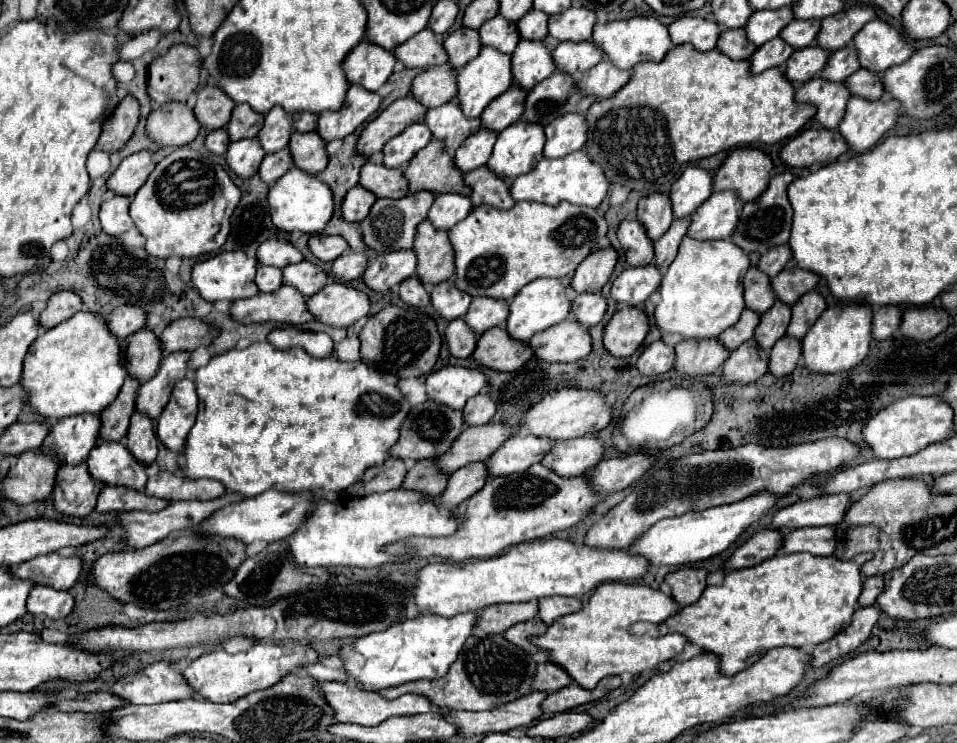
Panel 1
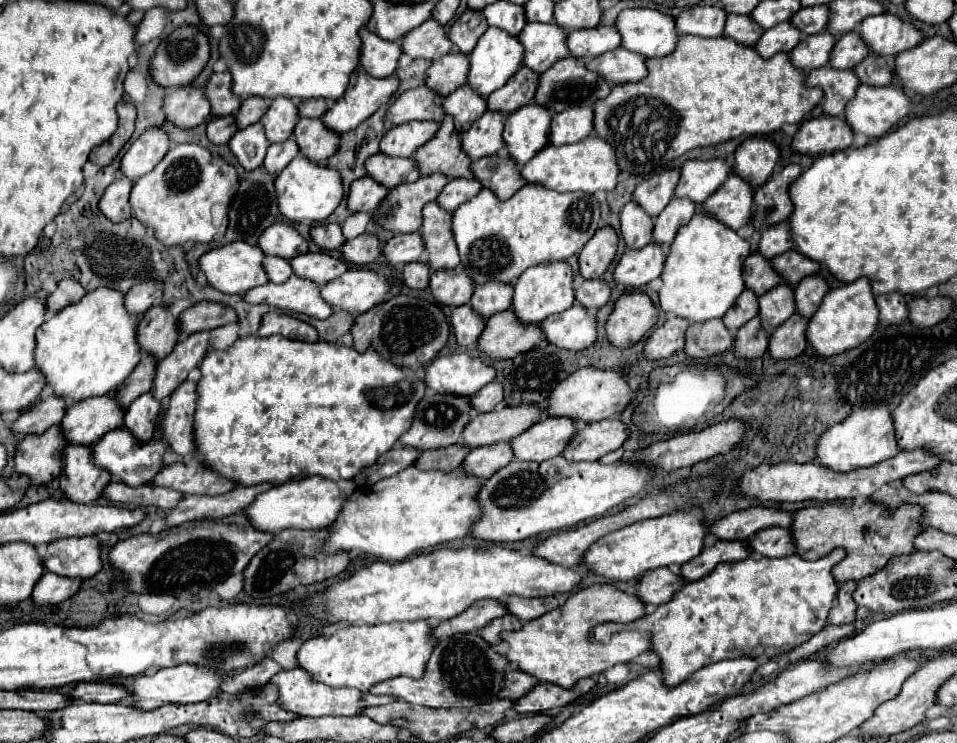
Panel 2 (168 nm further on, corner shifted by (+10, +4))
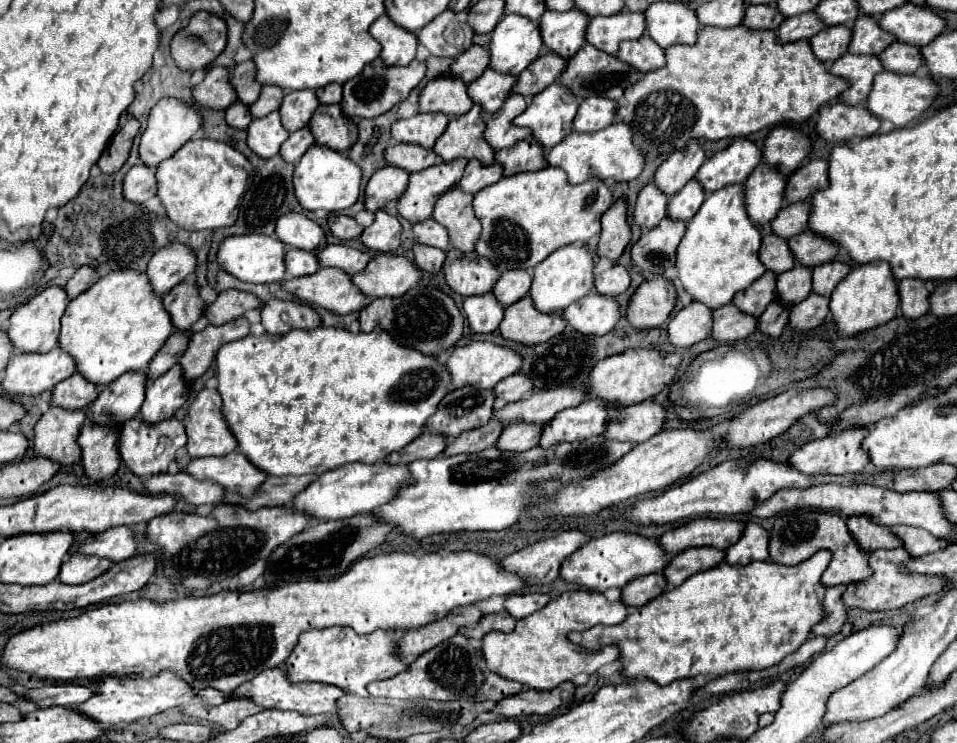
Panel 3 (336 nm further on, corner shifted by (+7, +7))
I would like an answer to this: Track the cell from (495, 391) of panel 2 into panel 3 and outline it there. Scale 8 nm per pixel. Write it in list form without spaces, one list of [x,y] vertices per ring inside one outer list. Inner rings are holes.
[[[515,373],[515,375],[509,375],[507,379],[503,379],[493,391],[495,391],[495,395],[497,395],[499,399],[519,401],[519,399],[523,399],[527,393],[533,391],[533,379],[531,379],[531,377],[525,377],[523,373]]]

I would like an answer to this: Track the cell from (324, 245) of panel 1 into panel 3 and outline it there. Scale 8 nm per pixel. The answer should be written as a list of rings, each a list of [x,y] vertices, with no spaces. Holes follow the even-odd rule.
[[[331,215],[329,217],[329,229],[341,241],[357,239],[363,233],[363,227],[353,217],[347,217],[347,215]]]

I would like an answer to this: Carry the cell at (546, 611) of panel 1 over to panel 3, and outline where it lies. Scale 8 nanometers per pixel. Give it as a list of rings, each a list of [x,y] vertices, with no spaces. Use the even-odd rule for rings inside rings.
[[[515,593],[505,599],[505,609],[515,619],[523,619],[523,617],[543,609],[549,603],[549,599],[551,597],[547,593]]]

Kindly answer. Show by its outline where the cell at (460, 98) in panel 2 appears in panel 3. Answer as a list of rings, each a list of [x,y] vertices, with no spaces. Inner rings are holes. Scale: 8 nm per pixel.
[[[487,69],[479,79],[469,83],[469,97],[473,103],[479,103],[485,113],[495,113],[511,95],[515,81],[517,77],[509,77],[509,73],[493,73],[493,69]]]

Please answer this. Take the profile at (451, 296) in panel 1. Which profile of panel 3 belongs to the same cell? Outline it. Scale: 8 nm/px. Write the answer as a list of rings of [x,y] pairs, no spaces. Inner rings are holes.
[[[457,249],[447,251],[443,269],[447,285],[463,297],[489,293],[499,279],[499,269],[491,261],[485,261],[475,253],[461,253]]]

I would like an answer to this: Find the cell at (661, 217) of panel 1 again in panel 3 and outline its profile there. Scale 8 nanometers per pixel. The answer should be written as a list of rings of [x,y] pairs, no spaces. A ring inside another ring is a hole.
[[[689,141],[685,149],[673,151],[657,169],[655,185],[663,191],[675,195],[687,181],[691,181],[697,169],[705,161],[705,147],[701,141]]]

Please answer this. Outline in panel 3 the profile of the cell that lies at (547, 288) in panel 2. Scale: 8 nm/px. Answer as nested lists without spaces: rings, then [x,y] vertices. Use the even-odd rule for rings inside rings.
[[[565,245],[565,249],[557,249],[551,253],[541,265],[533,271],[533,283],[529,289],[529,297],[533,299],[535,307],[543,313],[563,311],[573,301],[585,297],[595,289],[593,285],[593,267],[595,267],[595,253],[591,253],[585,245]]]

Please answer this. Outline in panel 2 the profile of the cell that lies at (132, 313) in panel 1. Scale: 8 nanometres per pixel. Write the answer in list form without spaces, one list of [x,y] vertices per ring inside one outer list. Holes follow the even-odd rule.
[[[148,280],[148,282],[132,286],[132,290],[126,292],[126,296],[124,296],[124,308],[130,314],[134,314],[134,316],[140,318],[160,298],[162,298],[162,284],[156,282],[156,280]]]

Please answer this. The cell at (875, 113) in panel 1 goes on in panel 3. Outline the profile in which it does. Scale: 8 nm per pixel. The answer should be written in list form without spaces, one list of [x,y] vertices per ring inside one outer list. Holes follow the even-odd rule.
[[[883,71],[875,77],[873,89],[867,99],[867,109],[879,119],[889,119],[895,127],[905,127],[915,119],[919,119],[927,111],[927,107],[937,99],[937,95],[939,95],[939,85],[931,77]]]

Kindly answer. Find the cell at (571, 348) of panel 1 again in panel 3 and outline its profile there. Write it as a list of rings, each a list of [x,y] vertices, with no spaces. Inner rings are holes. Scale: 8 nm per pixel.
[[[589,293],[563,311],[565,321],[583,335],[605,335],[621,319],[621,309],[615,297]]]

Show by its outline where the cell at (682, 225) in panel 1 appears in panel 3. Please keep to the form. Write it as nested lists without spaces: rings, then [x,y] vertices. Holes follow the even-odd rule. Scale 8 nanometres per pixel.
[[[691,179],[677,195],[669,199],[669,217],[689,221],[705,201],[705,189],[697,185],[697,179]]]

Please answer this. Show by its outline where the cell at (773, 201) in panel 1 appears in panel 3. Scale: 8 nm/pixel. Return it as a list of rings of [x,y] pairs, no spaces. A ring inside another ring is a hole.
[[[815,159],[815,161],[809,161],[807,165],[799,167],[789,177],[789,183],[787,183],[787,189],[785,189],[787,203],[805,201],[817,189],[825,189],[825,185],[829,185],[827,169],[829,169],[829,163],[823,161],[823,159]]]

